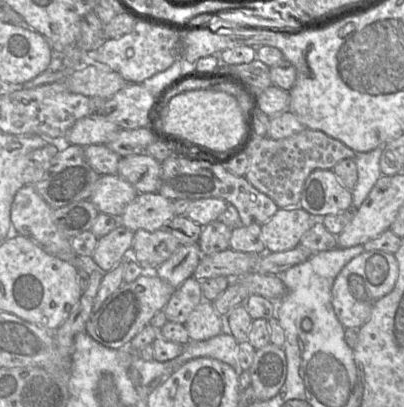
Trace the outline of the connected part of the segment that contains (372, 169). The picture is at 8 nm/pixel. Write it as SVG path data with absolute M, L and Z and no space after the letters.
M379 146L366 153L356 153L354 161L357 166L358 179L352 190L352 206L358 208L364 202L382 172L380 168L380 158L384 146Z

